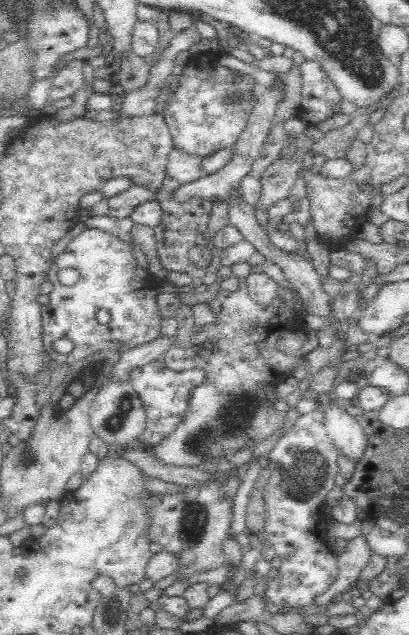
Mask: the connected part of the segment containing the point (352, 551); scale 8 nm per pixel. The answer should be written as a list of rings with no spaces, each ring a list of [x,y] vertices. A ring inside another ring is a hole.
[[[362,532],[355,538],[348,540],[344,551],[334,555],[339,571],[336,581],[323,594],[314,599],[306,613],[312,615],[314,612],[329,605],[332,597],[336,597],[338,593],[343,594],[352,585],[357,585],[358,575],[366,567],[366,563],[370,561],[372,553],[373,551],[366,544]]]

